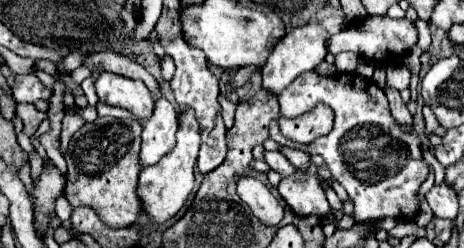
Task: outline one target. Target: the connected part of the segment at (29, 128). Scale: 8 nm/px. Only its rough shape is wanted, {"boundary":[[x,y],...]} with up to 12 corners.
{"boundary":[[17,102],[16,113],[23,121],[23,131],[36,133],[46,113],[33,104]]}

